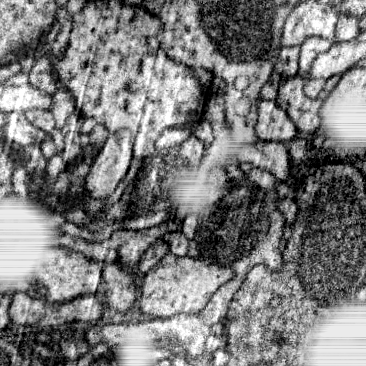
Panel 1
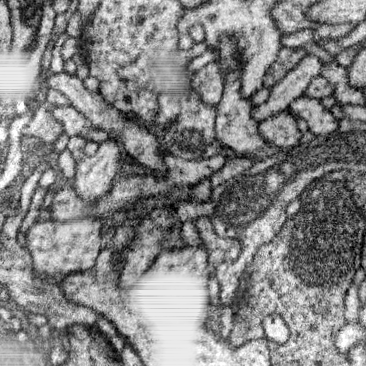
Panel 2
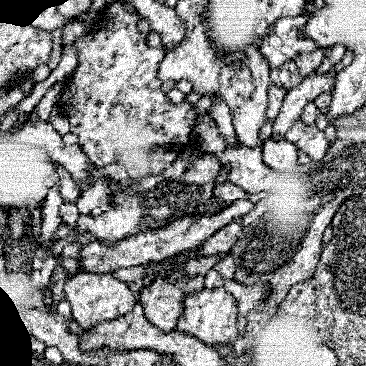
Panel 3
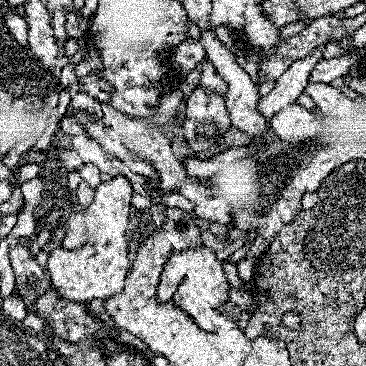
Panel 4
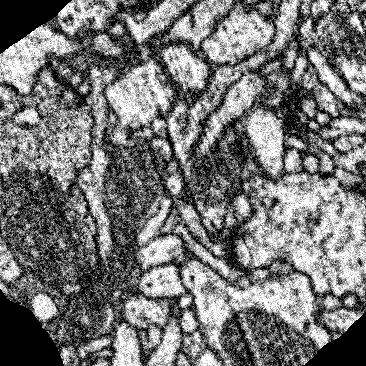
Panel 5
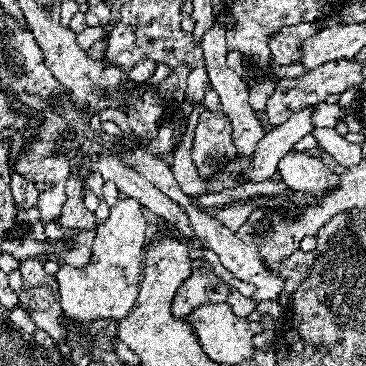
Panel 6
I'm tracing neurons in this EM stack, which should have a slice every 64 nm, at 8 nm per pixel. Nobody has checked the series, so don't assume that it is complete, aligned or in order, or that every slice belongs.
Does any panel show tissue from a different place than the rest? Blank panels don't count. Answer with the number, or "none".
none

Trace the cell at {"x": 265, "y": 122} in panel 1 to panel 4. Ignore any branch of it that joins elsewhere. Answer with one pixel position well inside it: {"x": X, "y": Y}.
{"x": 296, "y": 125}

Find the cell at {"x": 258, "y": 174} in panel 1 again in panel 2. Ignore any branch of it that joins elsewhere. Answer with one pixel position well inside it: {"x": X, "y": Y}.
{"x": 236, "y": 167}

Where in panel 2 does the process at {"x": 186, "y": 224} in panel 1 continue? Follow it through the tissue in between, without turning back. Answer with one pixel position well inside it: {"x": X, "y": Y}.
{"x": 219, "y": 249}

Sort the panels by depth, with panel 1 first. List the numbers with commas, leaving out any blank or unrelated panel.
1, 5, 3, 2, 4, 6

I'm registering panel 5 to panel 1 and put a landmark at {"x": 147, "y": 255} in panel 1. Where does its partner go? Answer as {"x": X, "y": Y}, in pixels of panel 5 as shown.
{"x": 185, "y": 102}

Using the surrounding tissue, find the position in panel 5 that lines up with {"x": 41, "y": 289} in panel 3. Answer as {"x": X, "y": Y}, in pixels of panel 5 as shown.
{"x": 295, "y": 12}

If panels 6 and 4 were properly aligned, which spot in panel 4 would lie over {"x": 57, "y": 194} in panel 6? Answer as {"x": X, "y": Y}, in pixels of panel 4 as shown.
{"x": 41, "y": 181}

